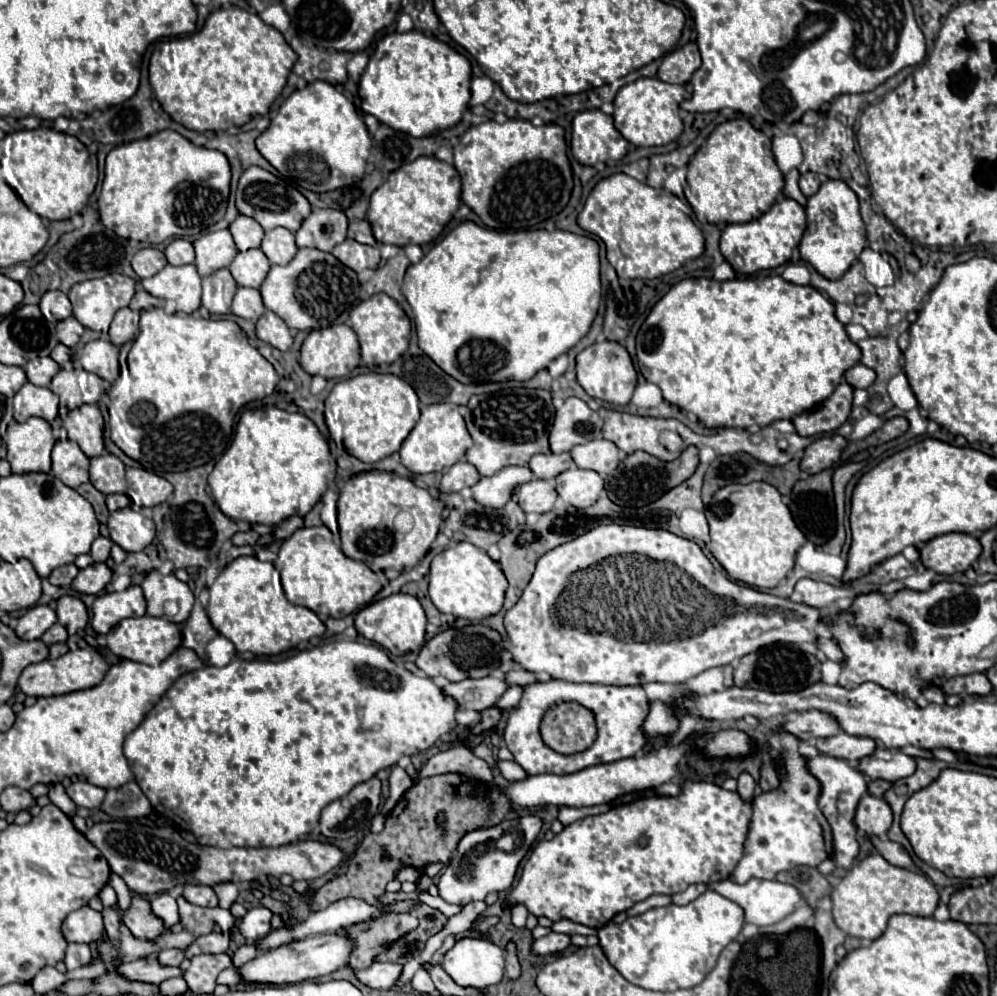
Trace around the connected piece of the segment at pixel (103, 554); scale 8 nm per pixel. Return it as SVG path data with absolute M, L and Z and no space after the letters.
M98 536L94 542L92 542L92 550L90 550L90 556L94 558L94 562L106 562L108 556L110 556L110 548L112 548L112 542L104 536Z

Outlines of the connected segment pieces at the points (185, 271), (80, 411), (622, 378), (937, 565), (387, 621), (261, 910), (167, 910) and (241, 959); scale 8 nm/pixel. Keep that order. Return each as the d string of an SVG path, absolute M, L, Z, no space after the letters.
M194 264L164 266L156 276L142 280L142 286L152 296L174 300L178 312L192 314L200 308L200 276Z
M84 404L68 414L64 420L68 438L80 446L80 450L92 458L104 452L104 420L96 404Z
M600 342L582 350L576 356L576 374L586 394L598 400L606 400L610 404L618 404L618 406L628 404L636 388L636 370L634 370L632 358L626 352L626 348L620 346L618 342Z
M942 534L922 546L920 560L938 574L954 574L966 572L978 560L980 552L980 542L970 534Z
M392 594L388 598L382 598L378 602L372 602L364 606L354 616L356 630L372 640L374 644L386 648L394 656L404 656L408 652L418 652L424 646L424 634L426 634L426 614L420 606L420 602L410 594Z
M264 906L252 908L242 918L239 932L246 938L246 942L254 942L256 938L262 938L272 930L270 918L272 918L272 912L268 908L264 908Z
M162 892L154 898L150 898L150 908L152 908L152 914L164 922L166 930L170 930L174 924L180 922L177 902L168 892Z
M244 944L244 946L240 946L240 948L236 950L236 954L232 956L232 962L234 962L234 966L236 966L236 968L240 968L240 966L244 966L246 962L254 960L254 958L256 958L256 954L258 954L258 950L256 950L254 946Z

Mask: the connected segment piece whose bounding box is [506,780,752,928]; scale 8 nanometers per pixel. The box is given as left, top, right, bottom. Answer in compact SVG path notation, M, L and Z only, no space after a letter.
M684 780L682 786L680 786L680 794L678 796L646 796L646 798L638 798L634 802L628 802L628 804L622 804L622 806L612 806L608 812L604 814L598 814L598 816L586 816L582 820L576 820L574 824L566 826L560 834L556 834L552 840L540 840L530 858L526 860L524 864L524 870L522 870L522 876L516 884L516 888L512 888L506 896L506 906L508 908L514 908L516 904L524 904L528 908L530 914L534 914L536 918L540 916L546 916L550 918L552 922L558 922L558 920L572 920L572 922L578 922L578 924L584 924L584 926L590 926L590 928L602 928L606 926L618 912L624 912L628 908L632 908L636 902L640 900L646 900L648 896L652 894L676 894L676 892L682 892L686 890L690 884L712 884L712 882L720 882L720 880L726 880L730 878L732 870L736 868L736 864L740 862L742 854L744 854L744 842L746 842L746 834L748 834L748 826L750 826L750 818L752 818L752 802L746 802L740 798L738 792L730 792L730 790L724 790L720 786L716 786L714 782L704 782L704 780Z

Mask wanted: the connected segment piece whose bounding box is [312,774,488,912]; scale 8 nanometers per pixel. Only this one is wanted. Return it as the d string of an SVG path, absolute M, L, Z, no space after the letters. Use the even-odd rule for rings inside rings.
M442 774L430 776L416 782L392 808L386 816L386 826L380 834L368 834L358 846L356 854L348 862L348 872L326 882L314 896L312 910L322 910L340 898L362 898L370 904L378 902L384 894L384 888L390 880L394 880L396 872L402 866L424 868L434 862L448 862L454 854L458 842L470 830L478 830L486 826L486 798L474 796L476 780L470 780L462 774ZM436 812L446 812L446 824L438 826L434 822Z

